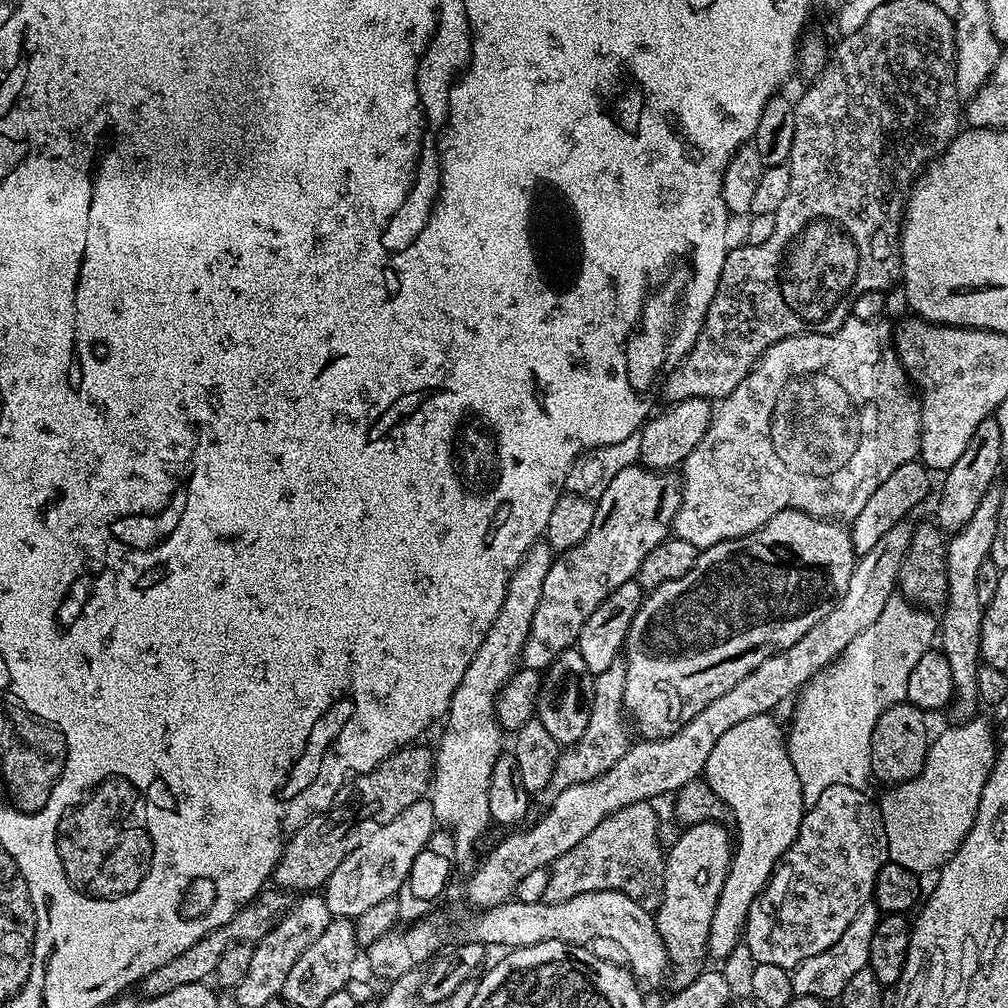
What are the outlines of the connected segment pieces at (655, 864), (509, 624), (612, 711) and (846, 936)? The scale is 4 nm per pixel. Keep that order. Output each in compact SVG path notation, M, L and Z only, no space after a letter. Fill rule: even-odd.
M639 800L617 809L581 841L550 865L544 900L549 904L569 900L578 894L614 890L637 900L647 912L655 913L664 889L665 849L660 849L662 820L651 803Z
M541 538L536 543L528 545L528 549L520 559L520 564L513 570L512 576L508 580L504 601L494 622L488 627L488 633L482 638L474 658L466 666L466 674L462 674L462 682L458 682L452 700L448 704L446 713L448 725L445 726L444 733L440 736L440 749L437 747L434 752L430 799L434 806L437 825L443 826L452 833L456 855L460 858L470 855L475 850L480 835L490 828L492 819L490 814L490 774L494 770L494 762L502 755L502 748L500 748L502 725L496 718L496 695L500 693L500 688L508 680L508 677L517 671L520 652L524 648L534 610L538 608L538 602L542 598L542 582L550 570L553 559L554 553L549 547L547 539Z
M614 663L606 666L606 670L595 673L592 681L592 705L586 728L582 730L582 736L576 744L567 745L561 751L547 791L555 794L604 774L630 747L628 728L630 729L630 724L624 711L624 670L619 663Z
M869 902L860 909L860 913L846 926L842 938L830 946L830 950L822 950L822 954L814 954L814 958L806 958L797 968L791 969L792 991L797 996L813 996L825 1002L835 1001L841 994L850 974L868 967L870 938L874 938L874 926L878 926L882 913L875 903Z

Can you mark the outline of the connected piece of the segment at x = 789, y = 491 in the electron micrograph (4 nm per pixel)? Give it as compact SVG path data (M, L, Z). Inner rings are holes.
M849 318L838 330L833 332L806 332L802 336L785 336L774 346L770 346L760 356L752 368L740 376L738 386L719 401L713 411L712 420L704 437L698 442L692 453L684 459L682 465L682 483L680 486L680 504L676 507L676 516L672 519L671 531L675 539L685 540L703 550L723 540L733 540L739 536L758 530L770 517L787 508L802 510L811 516L820 516L823 520L851 518L866 506L870 494L890 478L894 470L903 464L911 464L920 451L920 402L913 385L904 373L904 367L896 356L896 349L890 343L890 328L880 324L879 319L857 320Z

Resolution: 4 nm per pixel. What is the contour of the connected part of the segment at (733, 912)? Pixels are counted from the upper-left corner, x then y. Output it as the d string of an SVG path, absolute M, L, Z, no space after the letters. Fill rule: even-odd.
M772 714L755 716L746 718L746 722L730 726L730 730L726 730L726 734L722 734L718 742L714 742L714 750L710 750L704 763L702 780L708 783L709 790L732 811L732 816L736 819L732 865L728 868L724 885L718 894L714 916L710 918L706 952L711 959L712 956L716 960L726 959L735 950L736 943L741 943L750 906L768 884L772 872L784 856L784 851L794 842L806 811L802 786L798 782L798 774L794 774L794 764L790 762L785 729L782 724L780 728L774 717Z

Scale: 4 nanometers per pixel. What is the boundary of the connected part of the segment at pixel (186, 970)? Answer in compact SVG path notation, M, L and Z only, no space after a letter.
M275 886L265 887L256 895L255 900L237 910L235 918L229 924L215 928L213 932L206 934L198 942L194 942L194 946L186 946L186 950L182 950L182 954L178 954L178 958L170 958L170 962L166 962L166 966L158 966L158 970L146 974L146 978L141 980L138 985L139 991L144 991L143 995L151 998L170 994L170 990L174 990L178 986L205 983L215 973L222 954L226 954L229 946L232 944L255 945L256 941L261 940L271 930L272 925L288 911L289 907L290 896L287 891Z

